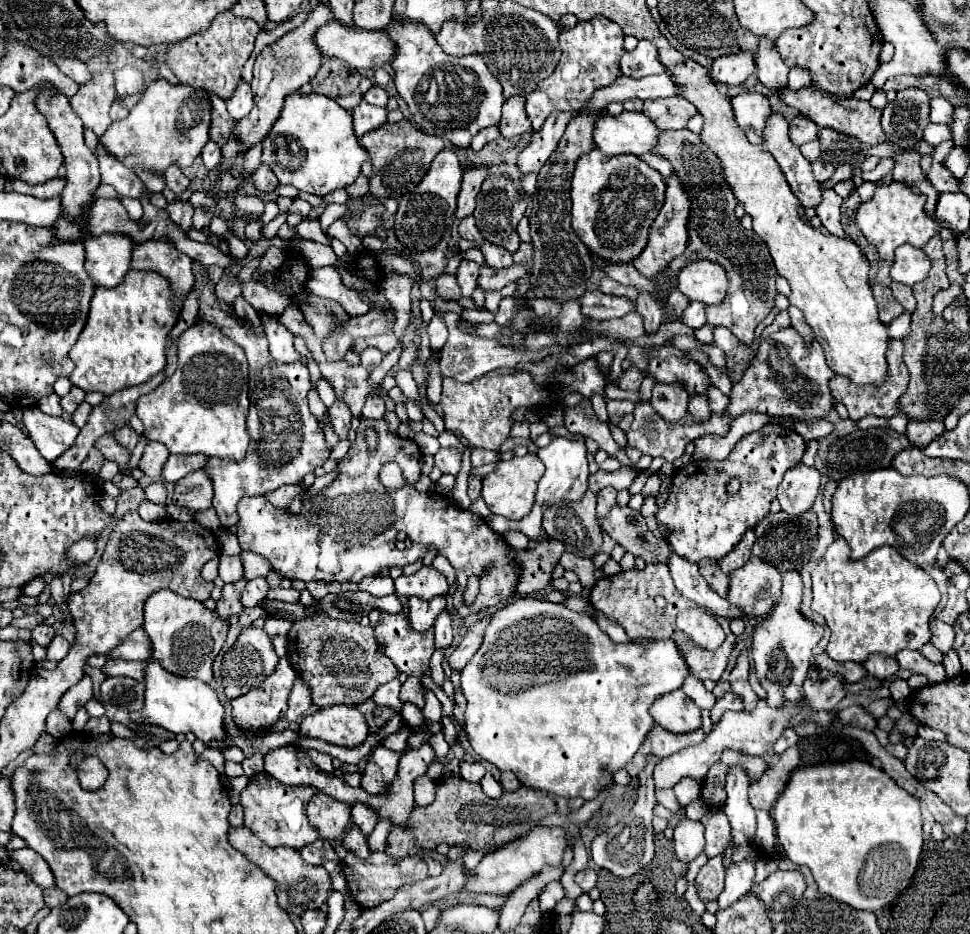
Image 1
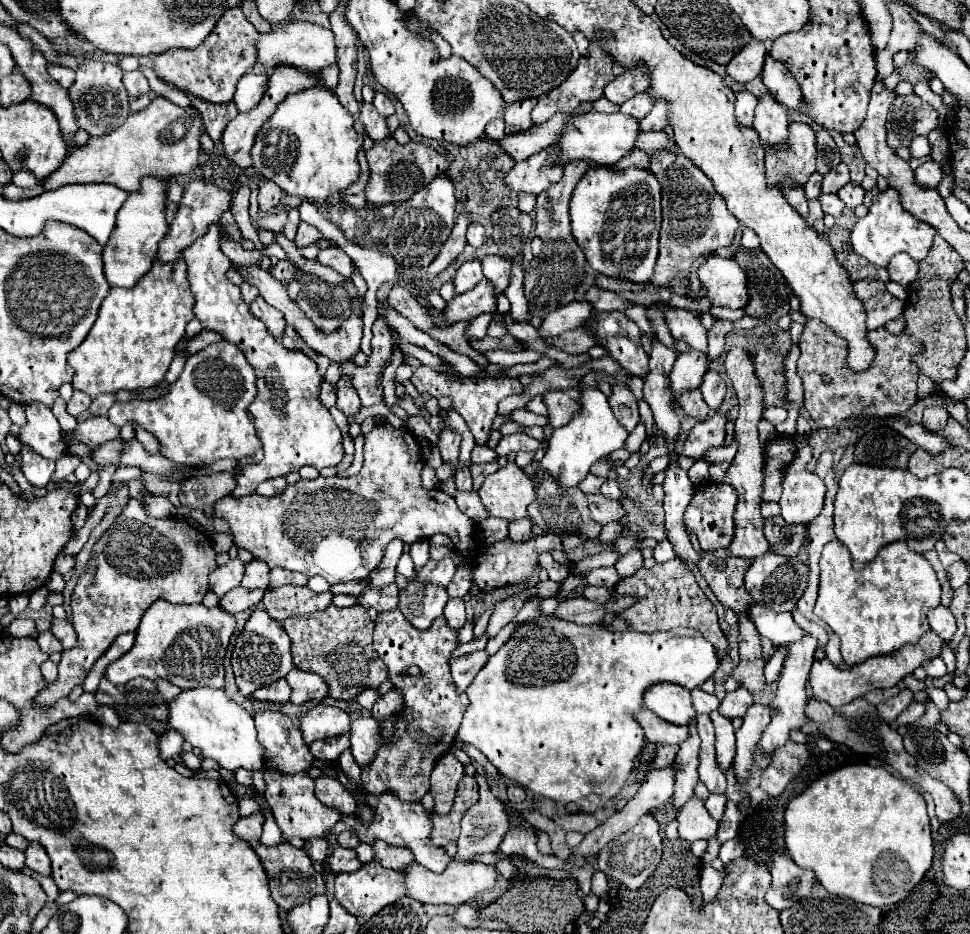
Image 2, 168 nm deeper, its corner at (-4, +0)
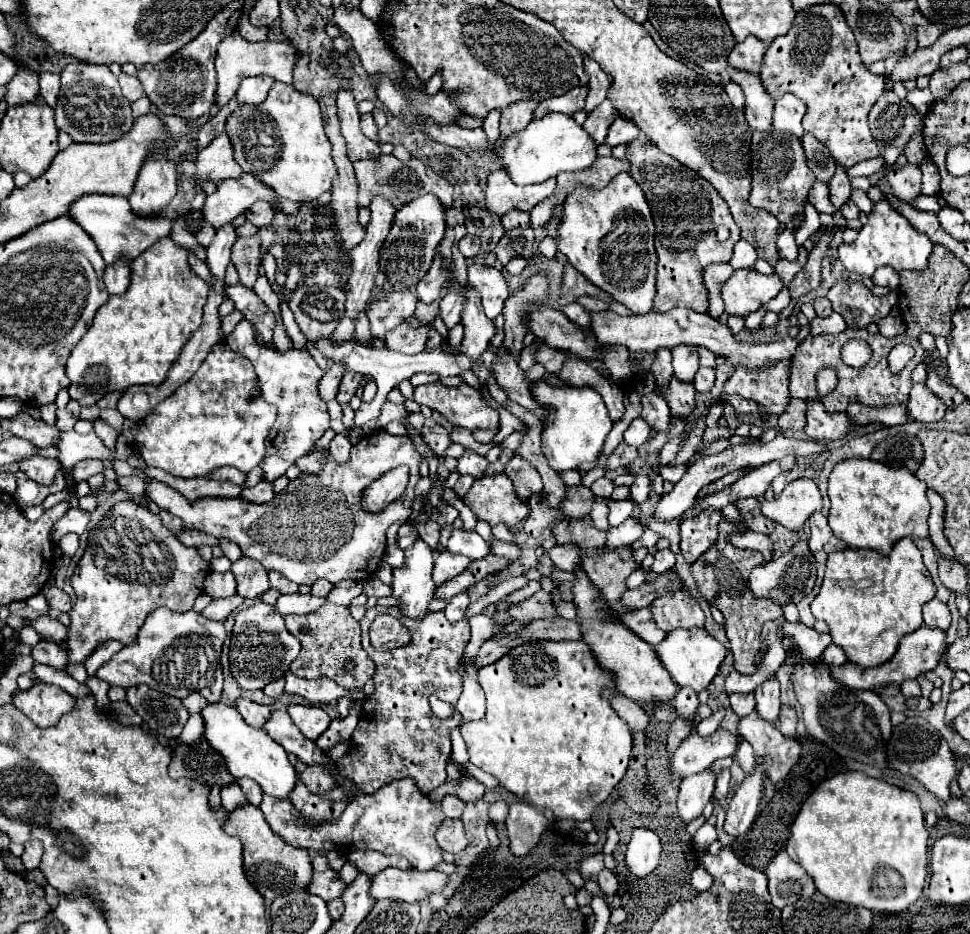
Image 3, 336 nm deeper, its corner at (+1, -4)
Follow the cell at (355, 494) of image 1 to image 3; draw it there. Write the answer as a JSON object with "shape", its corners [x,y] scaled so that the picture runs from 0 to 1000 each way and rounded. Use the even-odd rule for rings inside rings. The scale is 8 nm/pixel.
{"shape":[[[386,460],[363,478],[359,497],[348,499],[338,490],[332,507],[309,507],[309,512],[301,514],[274,540],[262,540],[247,531],[239,535],[210,533],[194,537],[179,522],[161,514],[153,518],[151,529],[165,544],[188,555],[192,565],[202,565],[216,574],[243,580],[252,595],[270,602],[276,612],[287,610],[305,625],[322,627],[330,619],[336,619],[340,625],[353,621],[375,623],[388,612],[392,597],[396,595],[396,572],[400,563],[406,559],[416,561],[425,552],[425,540],[429,533],[427,520],[433,512],[431,497],[433,486],[421,467],[404,467],[396,460]],[[412,497],[423,501],[423,514],[416,529],[392,550],[373,546],[373,525]]]}

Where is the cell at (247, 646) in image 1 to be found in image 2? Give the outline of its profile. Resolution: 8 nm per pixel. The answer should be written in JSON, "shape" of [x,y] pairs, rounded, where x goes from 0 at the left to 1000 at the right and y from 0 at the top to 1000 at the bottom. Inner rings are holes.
{"shape":[[[263,653],[255,664],[251,677],[244,681],[244,690],[238,702],[238,713],[248,743],[259,745],[265,737],[271,737],[288,726],[294,726],[294,722],[302,715],[300,683],[286,664],[279,664],[279,660],[275,660],[275,655]]]}

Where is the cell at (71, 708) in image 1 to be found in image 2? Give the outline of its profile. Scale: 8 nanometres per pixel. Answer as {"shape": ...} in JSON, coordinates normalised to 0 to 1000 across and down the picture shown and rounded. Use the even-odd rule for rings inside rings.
{"shape":[[[162,642],[147,657],[145,668],[139,677],[137,694],[123,707],[114,709],[108,724],[114,730],[131,732],[133,728],[147,724],[154,728],[170,726],[187,739],[218,734],[230,737],[232,717],[230,702],[236,683],[242,677],[242,662],[228,651],[211,651],[209,647],[176,647],[172,642]]]}

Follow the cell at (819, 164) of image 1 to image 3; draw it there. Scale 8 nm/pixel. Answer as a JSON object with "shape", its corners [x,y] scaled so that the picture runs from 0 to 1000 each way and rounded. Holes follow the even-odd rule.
{"shape":[[[866,178],[862,180],[862,186],[854,195],[854,201],[856,201],[856,214],[862,223],[866,223],[876,212],[878,199],[876,199],[876,191],[874,191],[870,180],[866,180]]]}

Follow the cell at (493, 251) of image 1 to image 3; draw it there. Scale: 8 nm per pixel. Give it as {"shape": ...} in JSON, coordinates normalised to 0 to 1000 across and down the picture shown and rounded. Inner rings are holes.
{"shape":[[[489,281],[482,285],[482,302],[495,313],[501,338],[509,343],[518,334],[520,321],[526,313],[520,293],[509,285]]]}

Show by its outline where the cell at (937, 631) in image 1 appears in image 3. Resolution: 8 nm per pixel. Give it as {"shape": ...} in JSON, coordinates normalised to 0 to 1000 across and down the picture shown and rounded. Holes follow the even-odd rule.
{"shape":[[[967,640],[959,642],[953,649],[953,668],[959,672],[977,675],[979,672],[979,653],[975,647],[971,647]]]}

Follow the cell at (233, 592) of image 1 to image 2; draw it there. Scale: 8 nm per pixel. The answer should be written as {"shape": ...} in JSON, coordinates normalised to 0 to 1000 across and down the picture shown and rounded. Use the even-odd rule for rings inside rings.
{"shape":[[[261,597],[253,604],[253,617],[248,623],[251,630],[277,630],[277,606],[271,604],[271,600]]]}

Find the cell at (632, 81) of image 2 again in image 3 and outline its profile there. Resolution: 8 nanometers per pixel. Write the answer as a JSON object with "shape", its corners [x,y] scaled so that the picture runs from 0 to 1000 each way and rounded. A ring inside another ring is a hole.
{"shape":[[[625,105],[616,116],[612,116],[606,122],[606,128],[602,131],[602,137],[608,141],[608,146],[612,146],[616,150],[616,154],[623,152],[629,133],[637,126],[637,118],[631,113],[631,109]]]}

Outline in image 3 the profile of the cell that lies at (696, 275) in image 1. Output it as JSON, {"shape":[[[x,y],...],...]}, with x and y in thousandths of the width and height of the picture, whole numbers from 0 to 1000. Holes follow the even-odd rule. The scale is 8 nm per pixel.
{"shape":[[[757,289],[757,293],[742,304],[742,319],[751,336],[769,338],[798,319],[806,306],[800,293],[788,296],[779,289]]]}

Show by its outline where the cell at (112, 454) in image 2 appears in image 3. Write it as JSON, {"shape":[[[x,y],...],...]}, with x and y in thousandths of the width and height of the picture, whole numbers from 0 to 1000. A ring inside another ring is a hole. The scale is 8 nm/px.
{"shape":[[[89,490],[89,493],[80,495],[80,497],[74,501],[74,510],[76,510],[76,514],[91,514],[93,510],[103,507],[105,503],[107,503],[107,497],[105,497],[103,493]]]}

